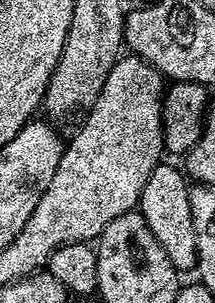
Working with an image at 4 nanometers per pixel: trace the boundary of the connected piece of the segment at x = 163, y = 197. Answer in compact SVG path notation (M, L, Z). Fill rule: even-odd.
M158 163L155 171L151 171L151 179L147 179L141 192L139 212L143 215L151 235L155 235L159 247L167 251L167 259L171 259L174 267L179 271L185 269L193 271L197 267L197 248L195 247L195 223L191 219L189 198L191 185L180 168L177 170L175 166L165 164Z

